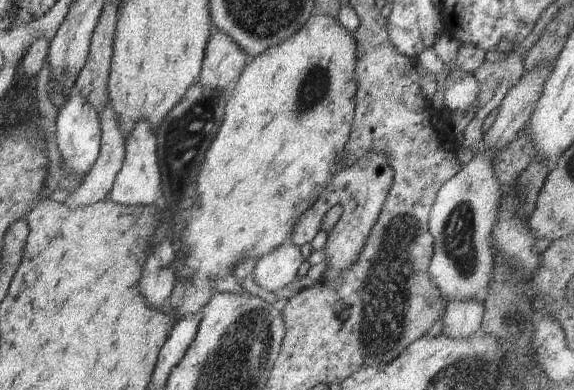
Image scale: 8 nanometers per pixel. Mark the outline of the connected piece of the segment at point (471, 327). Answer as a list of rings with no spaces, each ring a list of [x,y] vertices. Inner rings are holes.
[[[475,298],[471,300],[447,301],[447,308],[441,318],[445,336],[453,338],[469,338],[480,332],[483,319],[484,306],[481,306]]]

